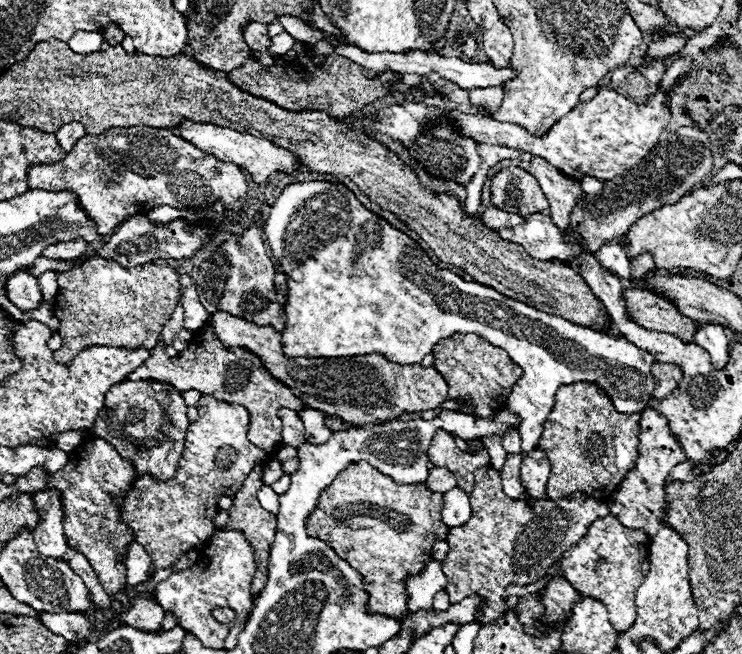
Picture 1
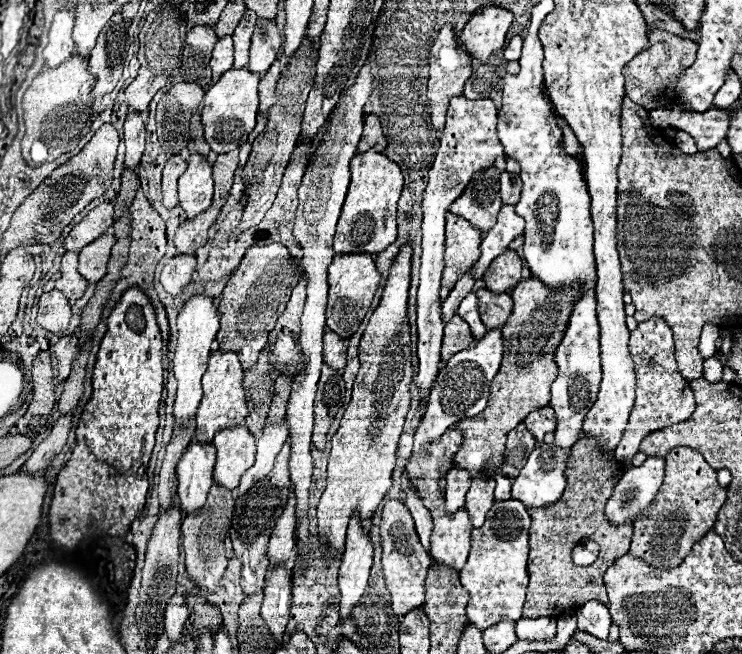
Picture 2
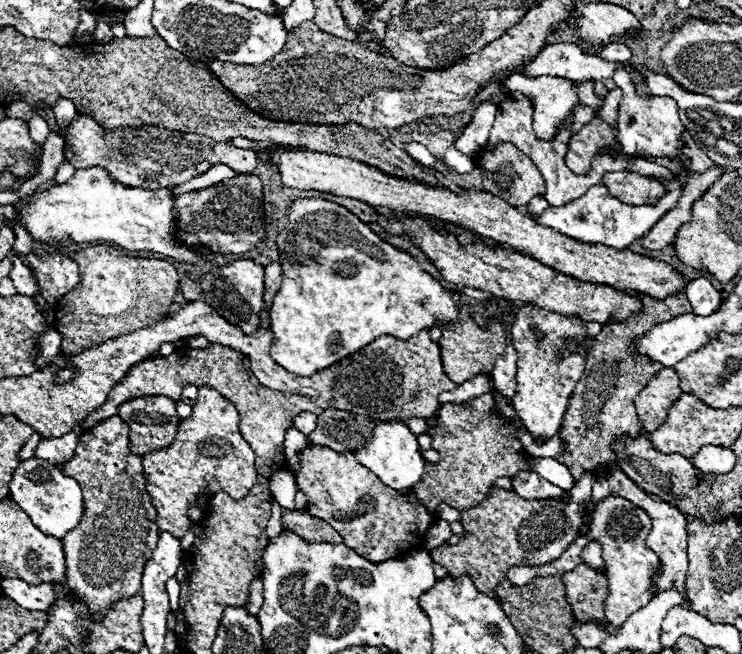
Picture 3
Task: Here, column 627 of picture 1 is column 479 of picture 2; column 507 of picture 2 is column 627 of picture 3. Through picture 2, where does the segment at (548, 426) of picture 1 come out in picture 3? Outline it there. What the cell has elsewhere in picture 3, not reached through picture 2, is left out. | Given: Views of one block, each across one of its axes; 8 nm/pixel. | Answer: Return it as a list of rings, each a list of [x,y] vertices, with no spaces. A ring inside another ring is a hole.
[[[684,292],[668,296],[666,300],[656,300],[644,294],[638,294],[638,298],[644,302],[644,310],[640,314],[632,316],[626,324],[606,324],[602,332],[594,340],[590,340],[590,348],[584,358],[584,372],[568,400],[568,408],[560,428],[560,436],[566,446],[562,454],[554,456],[554,460],[568,466],[574,482],[580,480],[584,472],[598,474],[602,468],[610,468],[612,464],[616,464],[616,454],[612,450],[612,440],[616,436],[642,434],[642,423],[636,413],[634,400],[640,390],[644,390],[650,376],[662,368],[662,364],[636,356],[632,352],[632,340],[664,320],[672,320],[680,314],[692,312],[692,306]]]

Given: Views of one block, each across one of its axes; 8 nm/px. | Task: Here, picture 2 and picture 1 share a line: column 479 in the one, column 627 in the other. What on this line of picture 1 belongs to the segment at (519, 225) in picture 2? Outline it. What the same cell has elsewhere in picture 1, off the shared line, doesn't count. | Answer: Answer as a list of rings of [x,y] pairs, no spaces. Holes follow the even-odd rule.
[[[618,242],[604,244],[596,252],[596,260],[618,278],[630,278],[630,260],[626,258],[626,252]]]

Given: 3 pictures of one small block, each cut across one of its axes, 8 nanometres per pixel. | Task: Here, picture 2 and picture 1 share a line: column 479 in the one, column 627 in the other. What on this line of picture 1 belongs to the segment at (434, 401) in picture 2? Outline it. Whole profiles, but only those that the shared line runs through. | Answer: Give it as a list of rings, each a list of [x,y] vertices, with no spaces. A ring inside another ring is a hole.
[[[320,180],[288,184],[270,210],[264,224],[264,236],[274,258],[282,264],[282,270],[288,276],[288,300],[284,306],[286,330],[282,332],[282,344],[288,356],[350,358],[380,354],[390,362],[412,366],[420,364],[442,338],[456,332],[474,332],[490,344],[504,348],[524,370],[506,402],[506,408],[522,418],[522,454],[536,446],[542,434],[542,424],[552,410],[554,394],[564,384],[592,382],[598,388],[604,388],[614,408],[624,414],[640,414],[652,400],[656,388],[652,378],[652,354],[636,348],[622,336],[606,336],[592,328],[572,324],[560,316],[538,312],[524,302],[504,298],[490,286],[464,282],[458,274],[438,268],[410,236],[368,210],[344,184]]]

